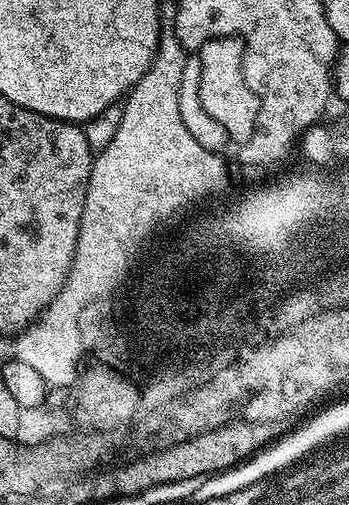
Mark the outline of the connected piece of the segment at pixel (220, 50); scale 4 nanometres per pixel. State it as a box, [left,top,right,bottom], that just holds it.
[197,37,262,146]

